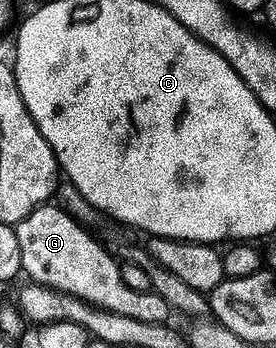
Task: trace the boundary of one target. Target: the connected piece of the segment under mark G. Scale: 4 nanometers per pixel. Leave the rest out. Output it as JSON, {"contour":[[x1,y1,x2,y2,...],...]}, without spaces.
{"contour":[[50,207,37,208,18,225,22,262,56,264,56,272,64,272,64,280,56,280,56,284,60,284,57,293,81,298,96,296,94,304,97,308,138,319,142,323,154,324,165,319,166,308,158,296,135,292,126,286,117,257,111,251,108,253,90,233,83,232,66,213]]}

